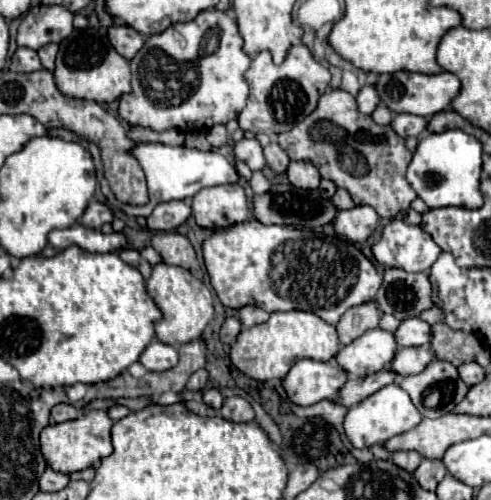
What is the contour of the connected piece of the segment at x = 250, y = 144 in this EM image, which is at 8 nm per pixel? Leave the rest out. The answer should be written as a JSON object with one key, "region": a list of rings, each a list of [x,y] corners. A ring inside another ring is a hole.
{"region":[[[241,139],[239,143],[235,143],[235,157],[245,161],[251,171],[259,171],[267,165],[263,147],[257,139]]]}

